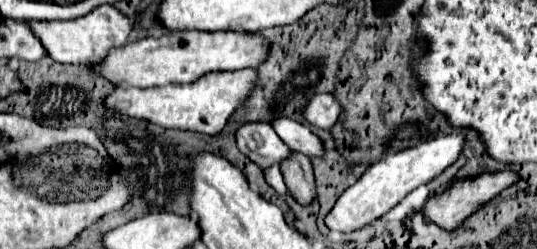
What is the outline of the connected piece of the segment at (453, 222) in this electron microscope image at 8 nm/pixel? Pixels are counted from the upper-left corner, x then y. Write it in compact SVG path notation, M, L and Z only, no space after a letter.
M504 170L504 172L482 172L482 174L472 176L472 178L454 180L446 188L430 194L430 198L422 206L420 214L424 216L424 220L428 224L440 226L444 230L456 230L458 226L464 224L464 220L468 216L472 216L474 212L478 212L480 208L484 208L486 204L490 204L492 198L496 198L502 190L506 190L508 186L512 186L516 182L518 182L518 174L514 174L512 170Z

